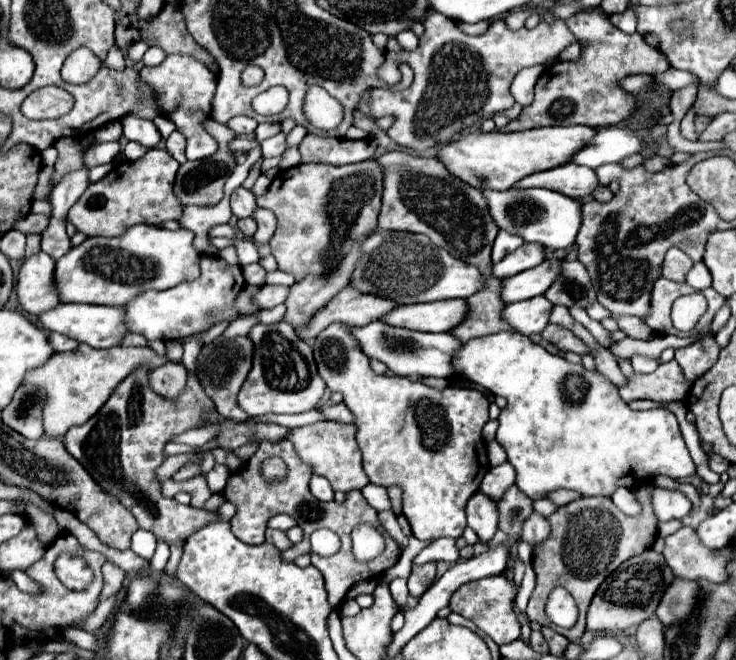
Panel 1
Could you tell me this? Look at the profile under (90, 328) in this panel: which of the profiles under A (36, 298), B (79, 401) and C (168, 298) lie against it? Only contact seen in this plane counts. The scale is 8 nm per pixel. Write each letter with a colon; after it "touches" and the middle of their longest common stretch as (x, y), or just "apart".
A: touches (47, 310)
B: touches (96, 347)
C: touches (124, 320)

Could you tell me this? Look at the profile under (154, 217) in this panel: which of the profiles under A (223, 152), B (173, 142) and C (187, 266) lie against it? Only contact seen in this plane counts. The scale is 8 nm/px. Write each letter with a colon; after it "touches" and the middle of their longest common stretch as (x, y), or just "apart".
A: touches (172, 189)
B: touches (173, 157)
C: touches (124, 231)

